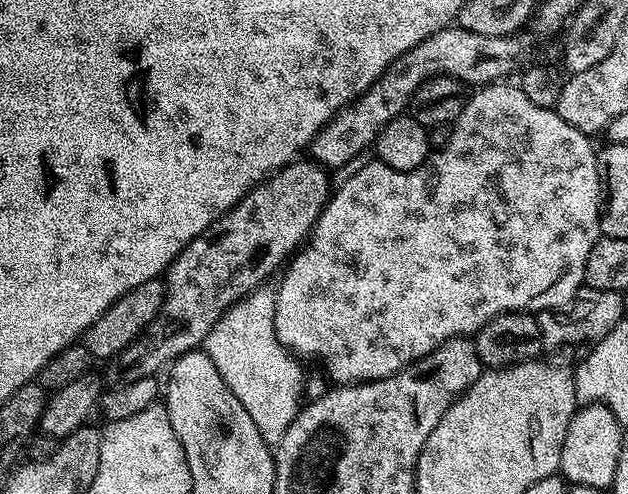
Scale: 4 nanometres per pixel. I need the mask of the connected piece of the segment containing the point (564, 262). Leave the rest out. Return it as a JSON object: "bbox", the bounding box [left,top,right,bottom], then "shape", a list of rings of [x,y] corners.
{"bbox":[274,80,600,386],"shape":[[[499,80],[489,83],[481,88],[475,89],[473,93],[466,99],[466,106],[459,116],[452,123],[450,131],[450,139],[443,150],[434,150],[424,160],[422,166],[417,166],[415,170],[397,170],[395,166],[389,166],[377,160],[371,161],[369,166],[360,168],[360,172],[356,172],[356,176],[352,176],[348,180],[337,183],[336,189],[331,193],[330,201],[326,203],[322,214],[318,217],[318,222],[314,225],[314,229],[309,238],[306,239],[304,245],[289,259],[288,265],[285,267],[284,273],[281,275],[282,283],[279,284],[278,290],[274,294],[274,307],[276,308],[276,316],[274,317],[274,327],[276,328],[276,336],[280,340],[280,344],[291,354],[299,359],[315,358],[322,365],[322,370],[331,378],[331,383],[340,386],[349,386],[351,384],[363,384],[365,382],[379,382],[382,378],[391,378],[394,374],[399,374],[405,366],[411,366],[420,358],[427,358],[434,350],[449,342],[451,338],[463,338],[467,336],[477,335],[494,318],[501,314],[517,314],[519,312],[541,312],[543,310],[557,310],[568,305],[579,290],[583,289],[586,277],[584,276],[584,268],[588,264],[588,252],[592,252],[592,248],[599,240],[598,232],[598,201],[600,200],[600,176],[598,175],[598,156],[596,146],[593,146],[591,139],[576,128],[572,128],[572,124],[568,124],[568,120],[564,120],[558,115],[557,109],[549,110],[548,108],[539,108],[537,104],[532,104],[532,100],[528,100],[528,96],[524,96],[521,85],[514,84],[509,86],[509,81]]]}

